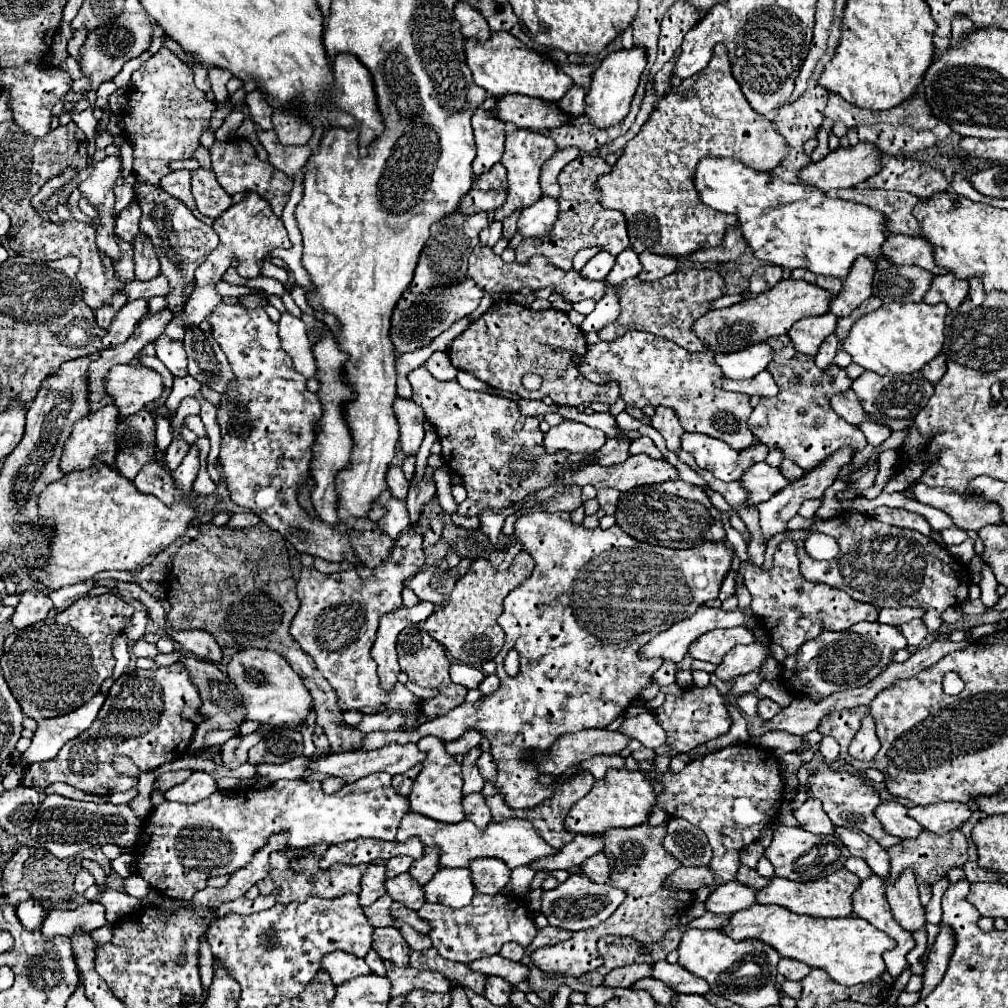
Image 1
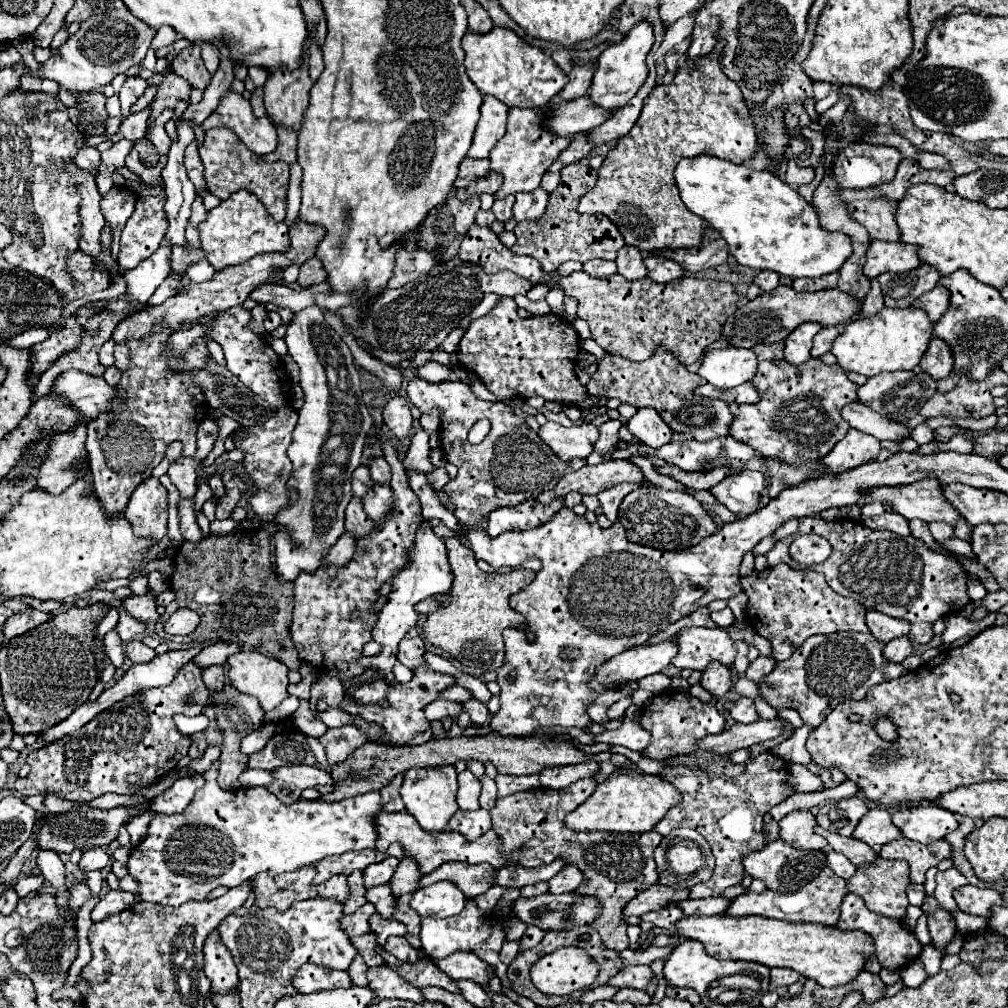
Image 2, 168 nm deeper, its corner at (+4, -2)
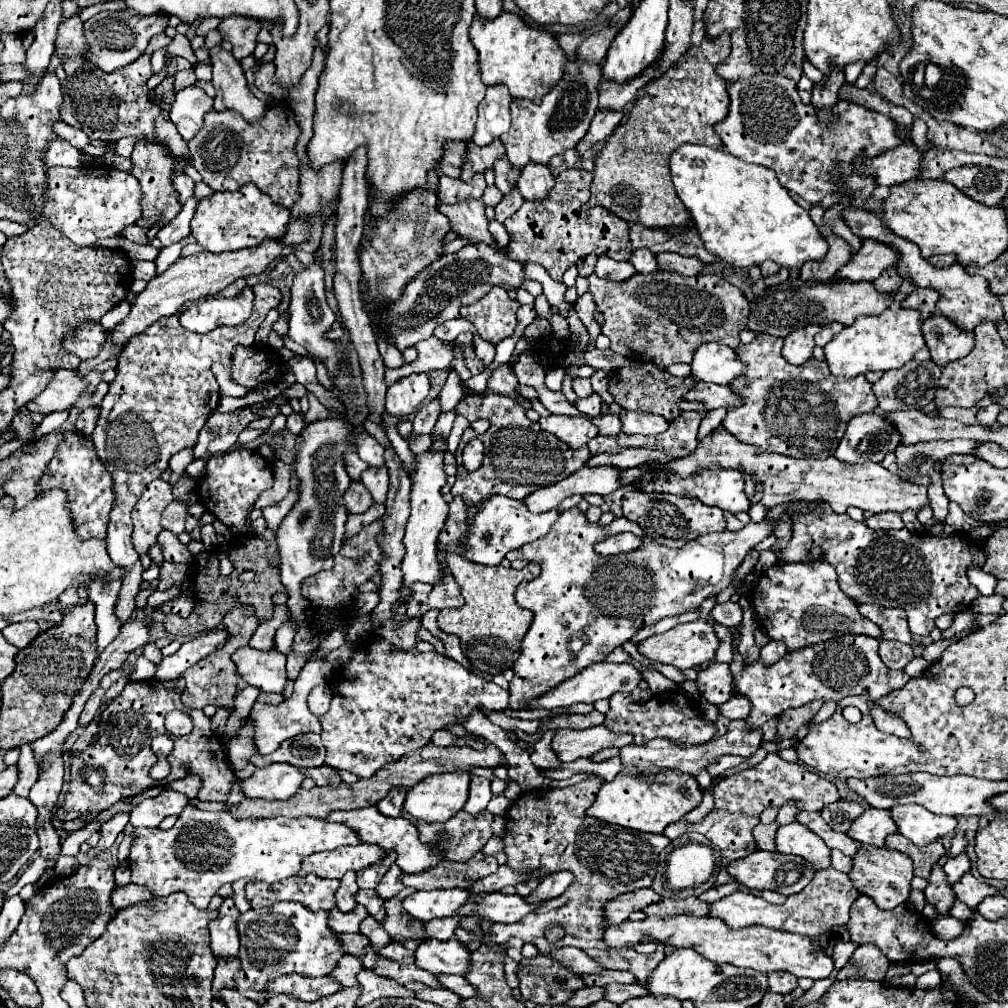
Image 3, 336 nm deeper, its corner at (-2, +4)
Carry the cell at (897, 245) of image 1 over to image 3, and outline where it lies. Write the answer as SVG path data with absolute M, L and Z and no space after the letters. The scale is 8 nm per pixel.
M862 240L862 246L856 254L850 256L850 260L842 266L842 270L836 272L836 278L832 280L850 280L850 282L874 282L882 270L896 264L896 252L880 244L876 240Z

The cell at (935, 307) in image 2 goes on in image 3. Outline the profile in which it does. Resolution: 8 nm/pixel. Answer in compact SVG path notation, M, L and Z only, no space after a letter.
M916 288L910 296L906 296L900 306L918 310L922 318L930 318L936 312L936 302L938 302L938 292L932 288Z

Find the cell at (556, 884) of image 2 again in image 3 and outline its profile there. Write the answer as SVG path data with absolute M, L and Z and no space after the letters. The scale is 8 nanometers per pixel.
M556 872L556 874L550 874L546 878L540 880L540 886L530 894L526 896L524 900L526 902L532 902L532 904L540 904L540 902L546 902L546 900L552 900L556 896L560 896L568 884L572 882L572 874L570 872Z

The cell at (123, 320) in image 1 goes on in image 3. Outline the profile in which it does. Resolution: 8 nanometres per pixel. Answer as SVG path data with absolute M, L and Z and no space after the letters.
M192 196L188 198L188 202L182 206L182 212L164 228L158 230L158 240L164 244L164 247L170 246L176 242L180 242L182 238L186 238L190 234L190 220L194 216L198 200Z

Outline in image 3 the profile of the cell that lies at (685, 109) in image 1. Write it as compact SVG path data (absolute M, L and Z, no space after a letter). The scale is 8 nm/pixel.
M722 32L716 38L704 38L700 46L692 46L686 50L686 54L680 56L680 62L672 66L672 70L666 70L656 82L648 82L644 86L644 96L640 96L632 110L628 112L626 122L622 122L614 134L606 140L600 154L594 158L594 170L592 171L592 186L590 186L590 200L586 202L588 208L602 206L610 212L618 214L626 222L640 222L648 228L666 228L666 226L684 226L690 222L690 216L686 214L684 204L680 198L676 198L676 190L670 180L669 160L670 154L676 146L690 143L706 145L719 149L722 142L714 131L716 122L726 118L728 114L728 92L726 82L716 74L716 66L728 58L730 54L730 32Z

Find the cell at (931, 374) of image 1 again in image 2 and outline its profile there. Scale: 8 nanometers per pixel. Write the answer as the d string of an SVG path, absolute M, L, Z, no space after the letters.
M934 336L930 340L930 346L928 346L926 354L920 360L920 368L926 374L930 374L934 380L940 380L940 378L946 378L950 374L952 364L954 364L954 360L952 360L948 344L944 344L944 340Z

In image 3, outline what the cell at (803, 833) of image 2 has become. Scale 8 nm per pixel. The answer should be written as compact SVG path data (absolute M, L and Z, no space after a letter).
M792 822L786 826L780 826L776 832L776 852L780 854L794 854L804 858L812 864L814 872L824 870L830 866L830 848L820 842L812 830L806 826Z

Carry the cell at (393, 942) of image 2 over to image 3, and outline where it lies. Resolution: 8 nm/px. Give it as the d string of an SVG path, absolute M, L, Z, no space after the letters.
M390 942L388 946L380 948L378 954L382 958L390 958L390 960L396 960L400 964L414 964L414 952L412 950L406 950L400 942Z

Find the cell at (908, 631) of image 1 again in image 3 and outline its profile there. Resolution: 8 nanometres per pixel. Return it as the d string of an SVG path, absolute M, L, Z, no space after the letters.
M880 640L878 654L880 654L882 662L892 670L902 670L914 658L914 652L908 644L892 642L892 640Z

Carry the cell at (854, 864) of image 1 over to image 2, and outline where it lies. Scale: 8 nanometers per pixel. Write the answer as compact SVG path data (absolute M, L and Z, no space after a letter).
M834 850L828 852L828 860L826 860L826 864L828 864L828 868L832 868L838 876L842 876L844 880L852 878L854 872L856 872L856 866L854 866L844 854L838 854L838 852L834 852Z

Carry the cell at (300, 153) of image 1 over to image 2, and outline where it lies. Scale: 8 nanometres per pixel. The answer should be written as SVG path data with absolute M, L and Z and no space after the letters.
M228 92L218 108L202 122L204 130L224 126L230 128L242 142L246 142L256 154L270 154L278 148L278 136L274 124L264 116L256 120L252 116L250 102L240 94Z

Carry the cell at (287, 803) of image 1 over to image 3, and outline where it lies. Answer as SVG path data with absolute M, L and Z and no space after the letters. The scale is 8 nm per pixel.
M186 806L170 830L136 828L128 854L132 884L148 886L156 896L184 892L190 902L204 910L222 884L240 878L280 882L298 874L304 856L336 850L346 844L360 844L354 830L344 824L330 824L320 818L270 818L238 820L230 812L206 812Z

